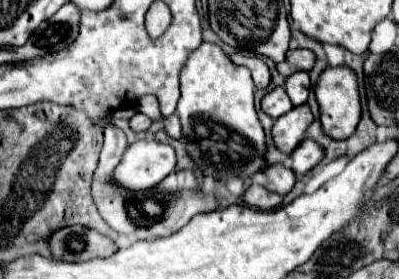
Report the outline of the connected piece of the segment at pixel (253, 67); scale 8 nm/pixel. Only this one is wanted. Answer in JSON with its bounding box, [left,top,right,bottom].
[230,52,270,88]

